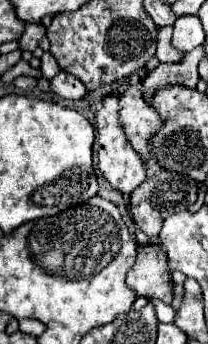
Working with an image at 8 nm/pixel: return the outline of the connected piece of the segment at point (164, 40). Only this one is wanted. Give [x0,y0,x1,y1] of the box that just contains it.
[155,25,183,63]

